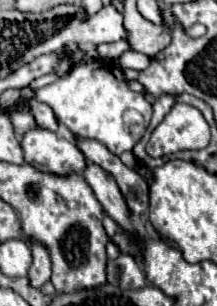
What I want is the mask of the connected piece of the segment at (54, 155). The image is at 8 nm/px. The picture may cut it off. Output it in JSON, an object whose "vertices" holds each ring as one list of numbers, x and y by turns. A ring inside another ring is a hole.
{"vertices":[[44,128,26,132,22,138,22,150,24,160,46,174,68,176,72,172,84,172,88,166,86,156,74,142,58,138]]}

